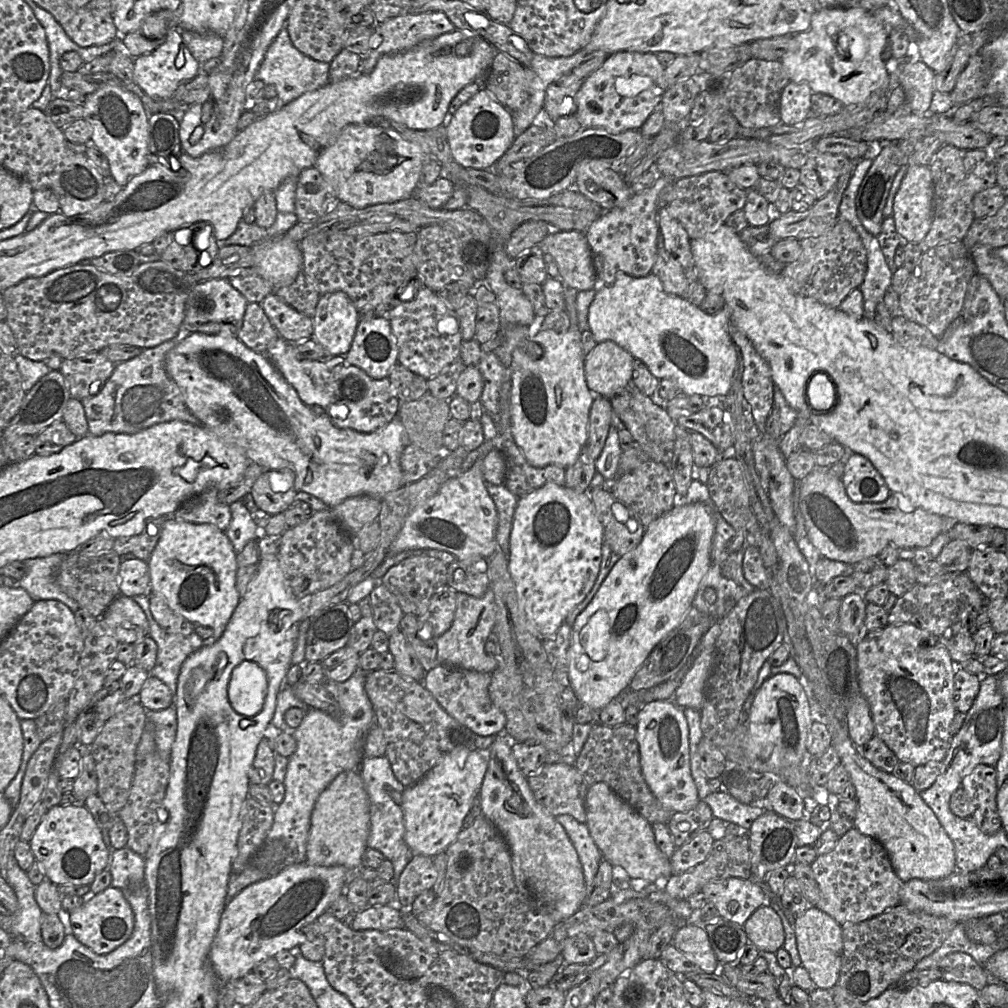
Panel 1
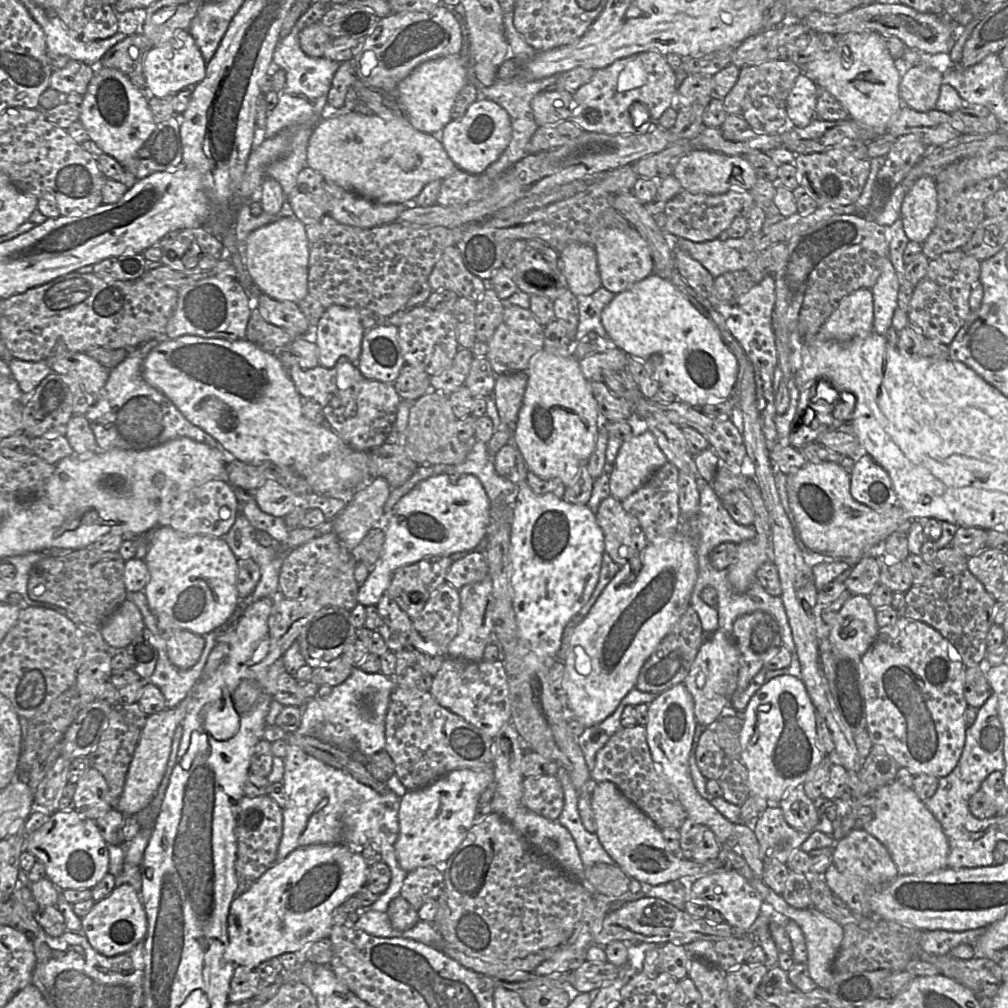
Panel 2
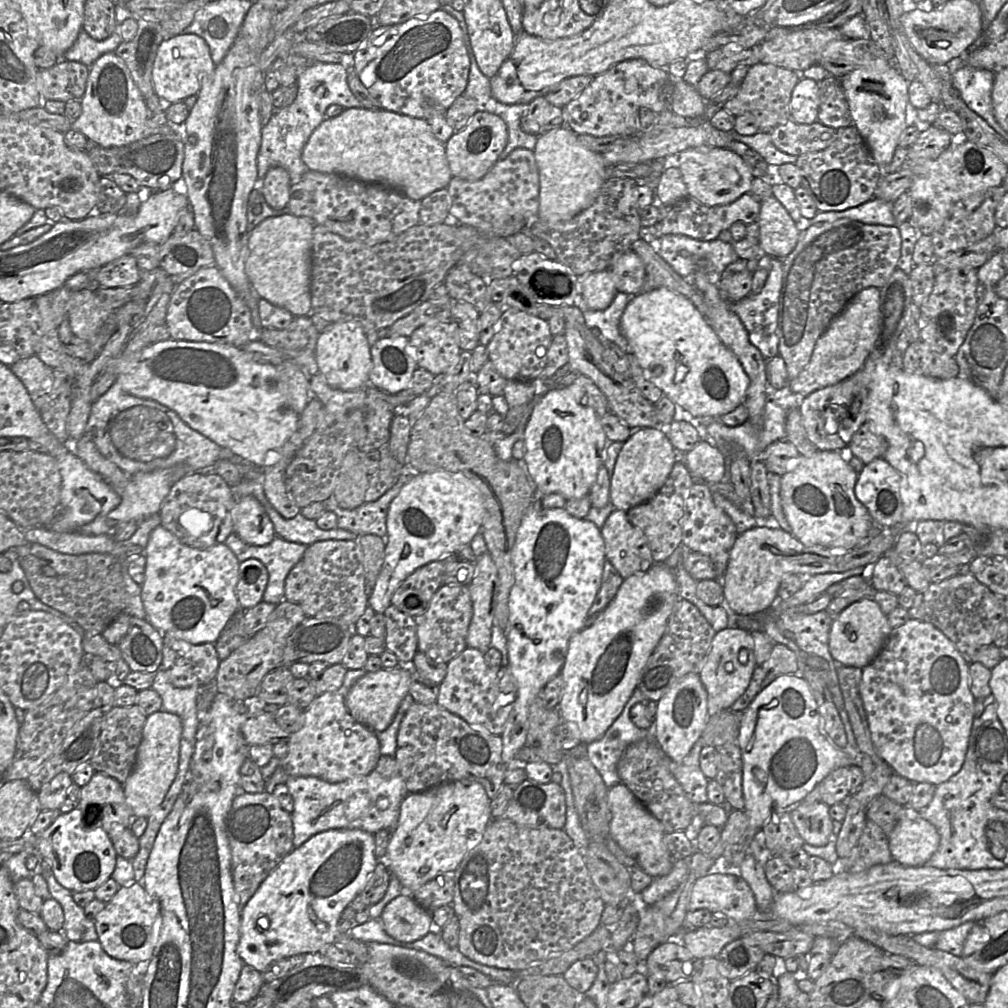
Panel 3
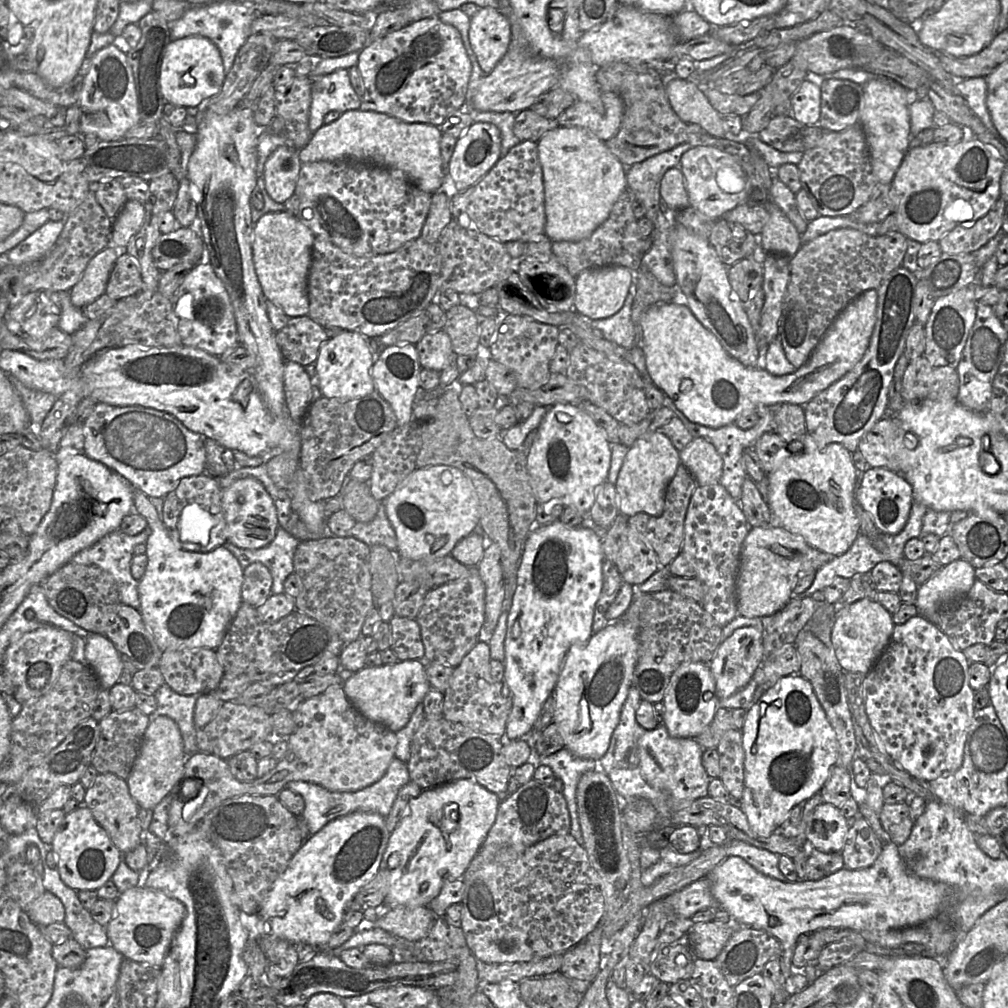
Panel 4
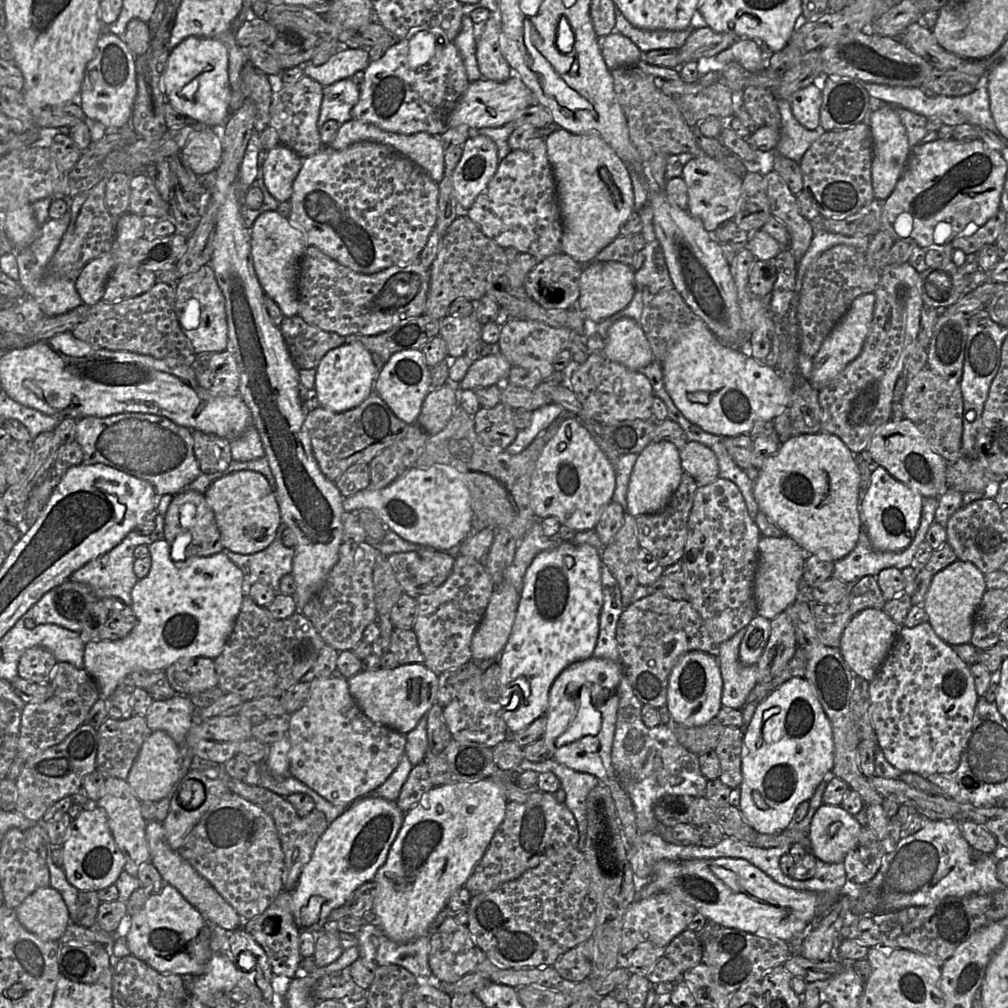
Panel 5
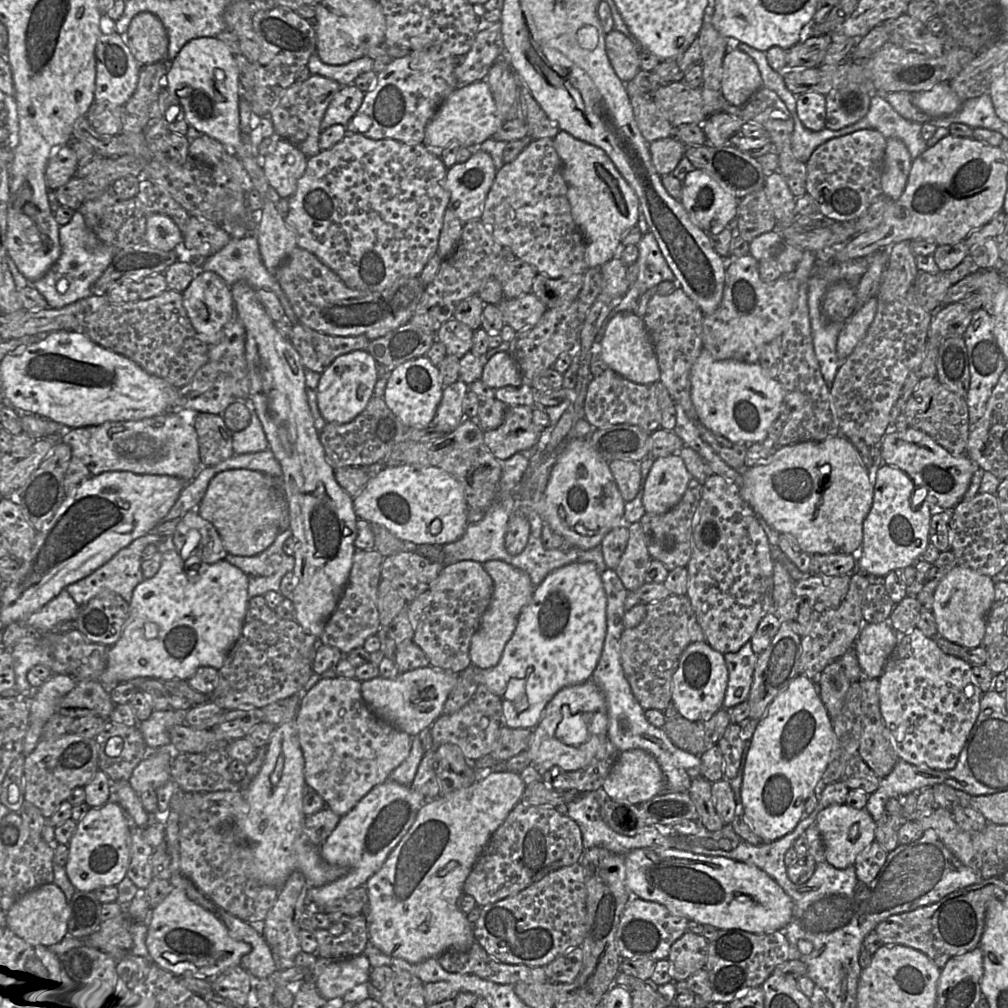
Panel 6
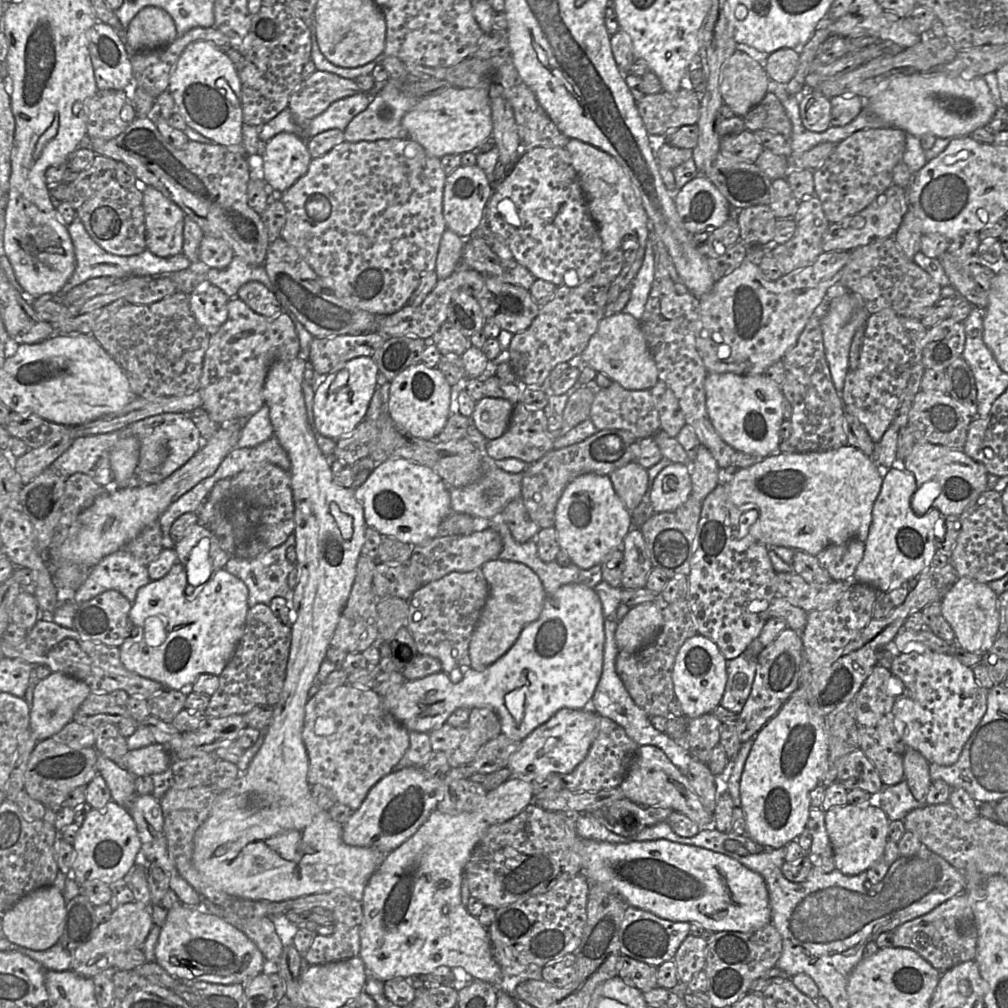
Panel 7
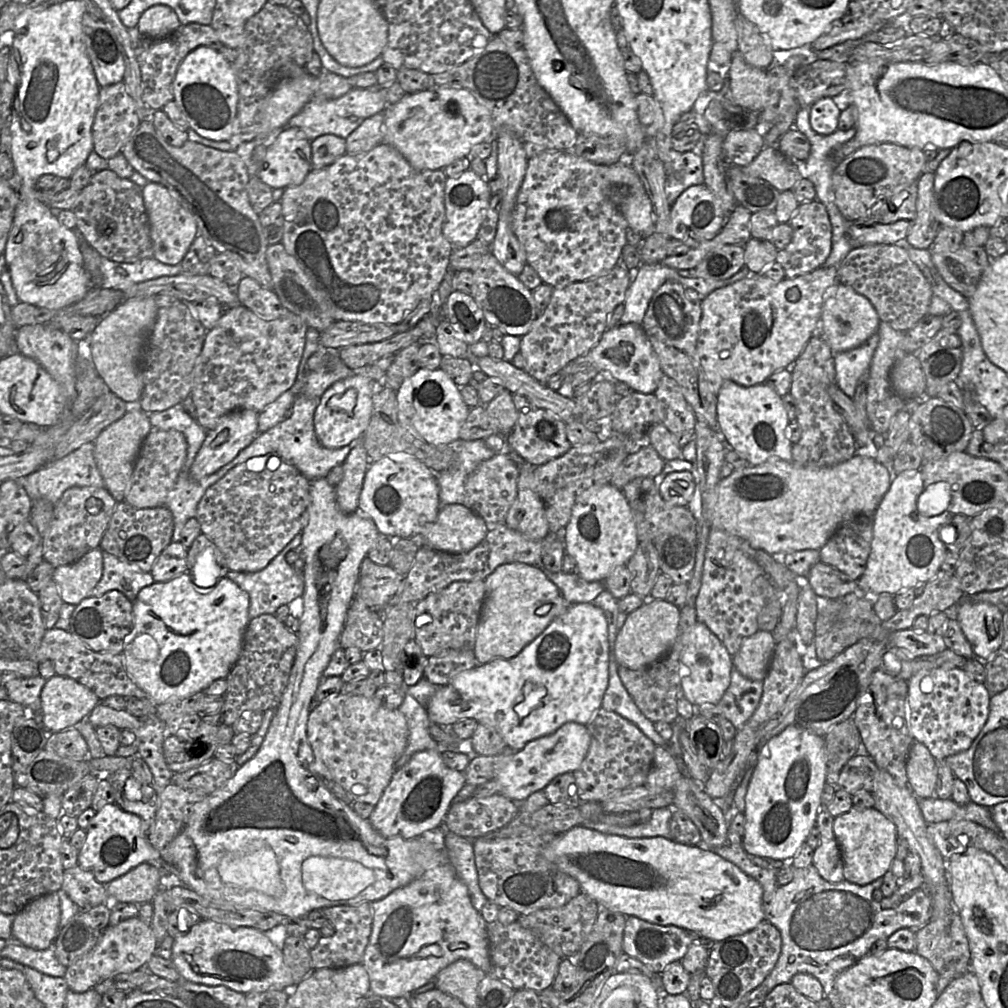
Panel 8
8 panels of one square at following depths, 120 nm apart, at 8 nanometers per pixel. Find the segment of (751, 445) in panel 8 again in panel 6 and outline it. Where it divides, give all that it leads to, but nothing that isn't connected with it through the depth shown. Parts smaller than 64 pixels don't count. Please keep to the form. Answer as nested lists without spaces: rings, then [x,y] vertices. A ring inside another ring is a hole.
[[[704,348],[692,365],[690,381],[691,399],[702,424],[739,444],[763,443],[784,401],[781,384],[765,374],[758,362],[716,360]]]

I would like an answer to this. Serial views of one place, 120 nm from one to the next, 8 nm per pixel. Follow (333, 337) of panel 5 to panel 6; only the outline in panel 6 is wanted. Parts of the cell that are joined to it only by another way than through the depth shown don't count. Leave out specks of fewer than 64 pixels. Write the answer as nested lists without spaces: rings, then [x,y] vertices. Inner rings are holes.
[[[294,324],[289,341],[297,350],[305,369],[322,373],[337,357],[357,350],[367,349],[370,340],[365,336],[332,336],[322,334],[305,324]]]

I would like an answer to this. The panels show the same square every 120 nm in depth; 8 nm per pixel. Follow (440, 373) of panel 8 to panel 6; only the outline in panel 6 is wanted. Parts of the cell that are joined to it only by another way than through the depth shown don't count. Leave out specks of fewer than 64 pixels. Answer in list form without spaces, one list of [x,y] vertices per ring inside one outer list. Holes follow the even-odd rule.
[[[422,356],[409,360],[389,372],[383,400],[406,426],[428,428],[436,415],[444,387],[438,367],[426,356]]]

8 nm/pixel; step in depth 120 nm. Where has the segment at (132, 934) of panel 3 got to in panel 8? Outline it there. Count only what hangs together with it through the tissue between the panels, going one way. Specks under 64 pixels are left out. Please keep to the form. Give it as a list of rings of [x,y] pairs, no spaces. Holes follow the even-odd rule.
[[[202,919],[185,935],[174,939],[170,960],[182,981],[224,986],[244,995],[249,992],[291,990],[295,987],[282,950],[270,941],[264,931],[250,927],[230,926]]]

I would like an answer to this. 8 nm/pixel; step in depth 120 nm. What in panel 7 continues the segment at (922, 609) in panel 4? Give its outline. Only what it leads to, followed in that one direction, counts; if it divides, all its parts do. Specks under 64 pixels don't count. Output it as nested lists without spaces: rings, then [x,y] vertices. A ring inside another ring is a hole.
[[[959,577],[941,600],[941,616],[951,625],[956,643],[970,652],[985,654],[999,635],[998,595],[987,583]]]

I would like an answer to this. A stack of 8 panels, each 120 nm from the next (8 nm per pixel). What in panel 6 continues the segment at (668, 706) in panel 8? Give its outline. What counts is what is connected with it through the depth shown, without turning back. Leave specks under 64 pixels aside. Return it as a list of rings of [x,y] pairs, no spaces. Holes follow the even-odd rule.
[[[686,595],[646,604],[646,615],[636,627],[624,629],[620,638],[621,665],[632,694],[644,710],[663,712],[671,704],[672,676],[687,646],[705,642],[695,612]]]

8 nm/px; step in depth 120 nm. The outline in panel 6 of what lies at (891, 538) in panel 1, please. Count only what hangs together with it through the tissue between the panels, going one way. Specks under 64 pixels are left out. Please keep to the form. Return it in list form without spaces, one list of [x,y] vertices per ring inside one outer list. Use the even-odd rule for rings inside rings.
[[[829,437],[822,441],[805,441],[793,445],[776,448],[769,457],[758,459],[757,464],[749,467],[742,474],[742,485],[739,487],[741,498],[759,514],[765,522],[779,534],[792,536],[800,549],[810,555],[825,555],[834,553],[853,554],[859,552],[863,540],[863,521],[869,513],[873,501],[874,485],[870,483],[868,468],[864,467],[855,447],[845,437]]]

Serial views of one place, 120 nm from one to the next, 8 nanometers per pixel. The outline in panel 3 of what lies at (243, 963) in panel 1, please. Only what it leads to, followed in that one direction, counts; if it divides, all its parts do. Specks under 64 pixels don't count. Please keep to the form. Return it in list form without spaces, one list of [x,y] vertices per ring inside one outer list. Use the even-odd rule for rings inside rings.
[[[360,829],[322,831],[294,848],[262,881],[241,909],[237,953],[243,963],[263,973],[278,959],[319,952],[323,947],[335,943],[342,936],[337,929],[342,911],[361,893],[379,861],[375,856],[374,834]]]

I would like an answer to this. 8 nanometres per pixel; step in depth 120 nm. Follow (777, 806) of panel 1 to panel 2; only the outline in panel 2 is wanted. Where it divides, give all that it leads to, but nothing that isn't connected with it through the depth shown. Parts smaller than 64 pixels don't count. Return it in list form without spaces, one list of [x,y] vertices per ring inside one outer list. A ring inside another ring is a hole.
[[[802,788],[790,791],[779,803],[786,822],[795,830],[810,834],[819,822],[818,809]]]

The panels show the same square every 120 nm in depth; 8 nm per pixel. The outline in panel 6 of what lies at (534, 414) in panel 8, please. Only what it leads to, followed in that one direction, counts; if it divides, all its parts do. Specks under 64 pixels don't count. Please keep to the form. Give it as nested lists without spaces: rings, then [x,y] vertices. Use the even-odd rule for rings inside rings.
[[[525,405],[508,406],[503,423],[496,429],[483,433],[484,442],[499,460],[532,448],[538,441],[533,424],[533,408]]]

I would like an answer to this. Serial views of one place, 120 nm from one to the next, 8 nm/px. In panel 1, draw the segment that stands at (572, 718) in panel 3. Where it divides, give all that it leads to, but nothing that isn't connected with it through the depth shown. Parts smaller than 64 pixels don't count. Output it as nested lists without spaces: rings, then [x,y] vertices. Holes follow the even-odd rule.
[[[699,502],[676,504],[645,529],[635,549],[620,556],[591,602],[571,626],[567,672],[581,703],[600,711],[619,698],[629,689],[633,676],[651,651],[680,625],[693,606],[699,584],[711,565],[714,532],[715,521],[707,505]]]

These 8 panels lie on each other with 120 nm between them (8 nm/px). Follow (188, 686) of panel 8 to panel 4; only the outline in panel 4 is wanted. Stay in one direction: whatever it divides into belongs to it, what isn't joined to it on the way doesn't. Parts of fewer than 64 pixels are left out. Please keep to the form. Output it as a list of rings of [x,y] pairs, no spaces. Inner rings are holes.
[[[134,489],[133,500],[134,509],[147,520],[148,527],[151,529],[146,541],[146,570],[142,578],[138,580],[139,612],[145,625],[162,651],[167,648],[183,647],[216,650],[222,643],[242,602],[243,568],[224,546],[219,546],[207,553],[187,551],[181,545],[176,546],[151,499],[141,490]],[[89,634],[85,638],[86,663],[98,678],[101,689],[110,689],[117,683],[123,671],[121,654],[111,640],[101,634]]]

